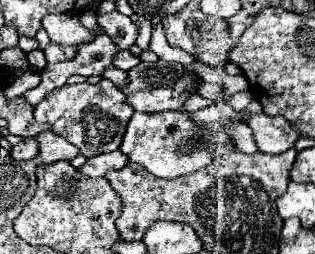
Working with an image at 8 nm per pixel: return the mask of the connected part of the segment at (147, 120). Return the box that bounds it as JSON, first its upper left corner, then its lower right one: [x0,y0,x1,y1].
[120,112,232,178]

